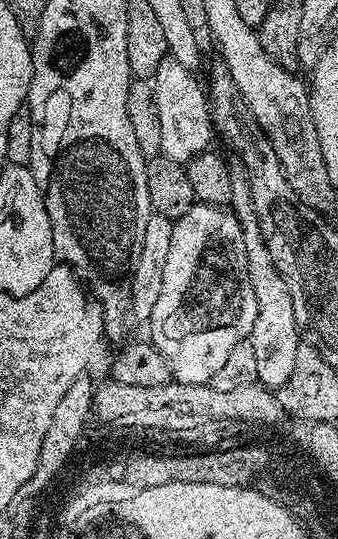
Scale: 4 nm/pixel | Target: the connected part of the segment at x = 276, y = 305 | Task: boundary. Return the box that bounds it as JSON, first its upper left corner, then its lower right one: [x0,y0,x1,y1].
[229,176,301,390]

